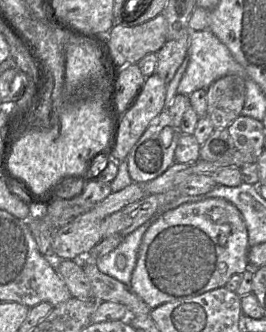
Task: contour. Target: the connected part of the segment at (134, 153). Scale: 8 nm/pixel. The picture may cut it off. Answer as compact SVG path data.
M167 111L155 117L127 155L132 182L145 184L164 173L175 162L181 134Z

